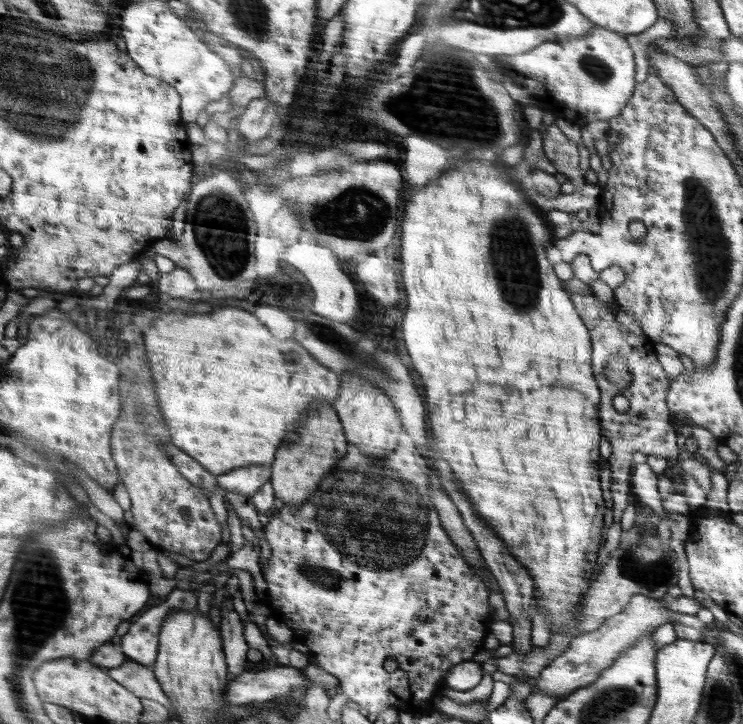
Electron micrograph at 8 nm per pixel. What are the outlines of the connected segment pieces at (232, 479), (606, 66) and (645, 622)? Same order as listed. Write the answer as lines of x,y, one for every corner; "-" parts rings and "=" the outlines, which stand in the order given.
252,464
248,468
239,468
216,476
218,486
226,491
237,492
245,496
254,496
260,488
269,482
271,478
271,468
266,464
=
597,28
580,39
560,40
540,44
520,56
496,56
494,66
514,66
522,76
540,80
548,100
557,99
571,118
586,117
588,122
616,118
634,94
636,68
634,54
622,34
=
634,595
622,612
618,612
616,616
610,616
600,628
572,638
567,650
542,670
536,678
535,686
540,692
554,696
554,698
568,697
573,690
593,683
604,669
616,662
616,658
625,651
625,648
630,647
632,643
638,643
642,635
648,635
648,631
654,632
660,624
670,622
678,622
701,631
710,627
696,615
670,612
666,606
658,602
658,599

